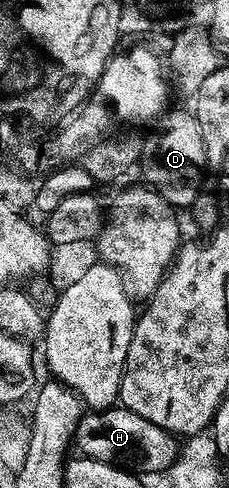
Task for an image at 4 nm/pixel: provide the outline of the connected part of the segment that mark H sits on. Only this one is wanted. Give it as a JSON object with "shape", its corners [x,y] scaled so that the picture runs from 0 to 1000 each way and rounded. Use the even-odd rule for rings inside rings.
{"shape":[[[489,832],[445,840],[384,842],[345,861],[328,881],[323,916],[393,943],[437,943],[463,951],[550,955],[572,963],[712,967],[764,947],[782,932],[786,904],[703,873],[581,848],[581,840],[533,832]]]}

